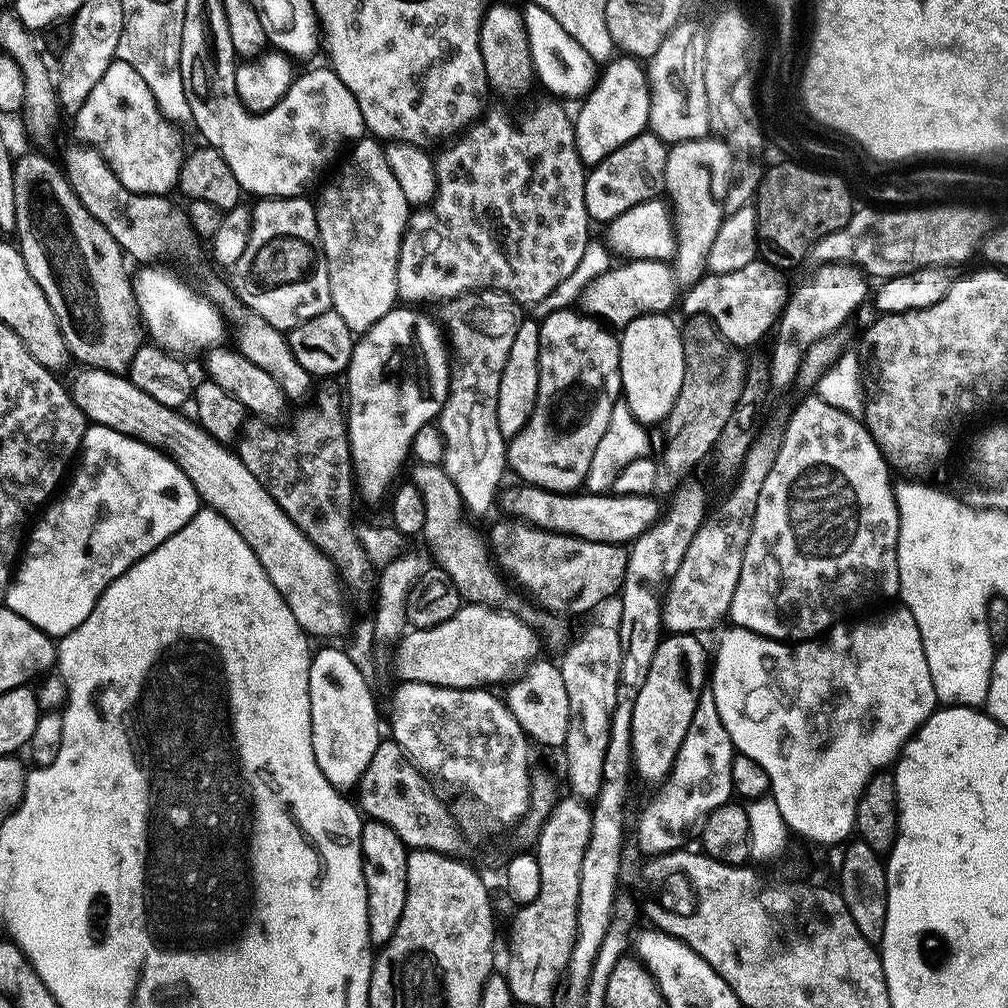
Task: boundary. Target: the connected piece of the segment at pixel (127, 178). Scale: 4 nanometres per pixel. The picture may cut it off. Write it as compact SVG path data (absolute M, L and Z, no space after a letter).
M115 59L112 65L102 75L98 84L91 90L89 97L82 103L82 108L74 115L76 132L83 143L96 149L96 155L101 156L114 170L118 182L131 192L141 192L147 196L168 196L179 185L180 167L184 164L186 150L180 146L176 134L177 128L171 121L165 119L156 105L154 94L146 82L142 82L142 74L130 66L130 62Z

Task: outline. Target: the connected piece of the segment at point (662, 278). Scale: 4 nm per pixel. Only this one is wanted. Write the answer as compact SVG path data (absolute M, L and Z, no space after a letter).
M630 260L596 276L584 288L585 313L612 326L623 326L636 316L671 313L682 296L682 285L676 278L675 267L663 260Z

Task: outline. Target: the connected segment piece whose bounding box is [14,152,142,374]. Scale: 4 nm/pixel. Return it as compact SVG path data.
M36 152L15 157L14 214L14 236L26 262L26 270L34 274L34 282L42 286L42 294L46 294L46 302L50 302L54 318L58 318L69 357L73 361L81 360L79 363L89 368L127 373L134 354L142 345L142 325L134 303L130 272L124 269L126 254L118 242L110 238L110 230L106 230L106 226L102 226L102 222L98 222L82 202L78 202L78 194L74 194L70 182L64 177L61 165Z

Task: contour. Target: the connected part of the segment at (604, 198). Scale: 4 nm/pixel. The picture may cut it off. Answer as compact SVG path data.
M639 132L630 142L618 146L602 162L591 165L586 175L586 210L589 221L606 226L620 214L626 214L632 206L638 206L647 200L655 200L664 192L664 175L669 145L651 132Z

